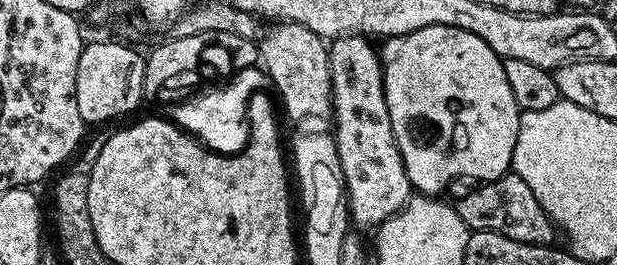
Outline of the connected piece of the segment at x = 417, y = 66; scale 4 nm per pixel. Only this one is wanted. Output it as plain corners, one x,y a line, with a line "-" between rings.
432,25
424,29
416,29
407,35
397,35
395,39
385,40
380,47
382,60
382,80
386,90
388,117
392,121
392,133
396,145
400,149
400,157
404,161
406,176
415,192
431,197
441,196
442,190
453,179
474,179
473,181
489,181
499,179
511,170
512,153
516,149
516,133
520,112
516,105
516,97
512,97
512,88
508,85
508,76
504,74
504,60
496,54
476,33
468,33
464,29
456,29
448,25

